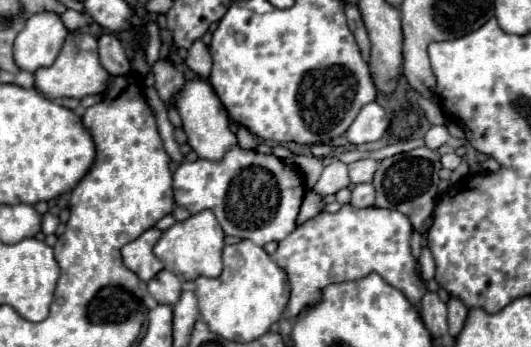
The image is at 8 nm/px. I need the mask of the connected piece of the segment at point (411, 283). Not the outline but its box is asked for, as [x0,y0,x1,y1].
[276,204,426,320]

